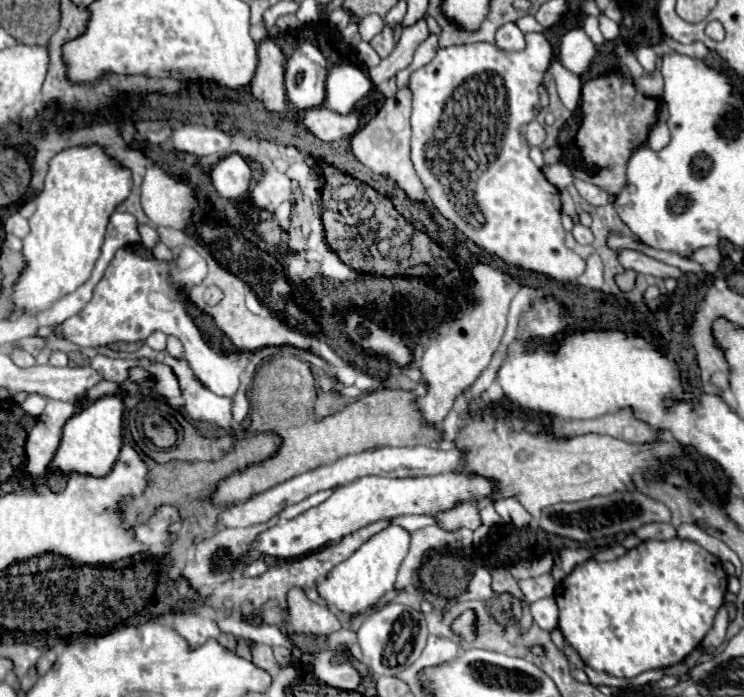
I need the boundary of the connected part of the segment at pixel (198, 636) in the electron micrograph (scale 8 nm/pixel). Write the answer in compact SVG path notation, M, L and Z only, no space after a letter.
M178 615L174 623L176 631L188 641L188 647L202 647L208 639L216 639L222 647L236 651L238 637L232 633L224 633L212 619L204 619L198 615Z

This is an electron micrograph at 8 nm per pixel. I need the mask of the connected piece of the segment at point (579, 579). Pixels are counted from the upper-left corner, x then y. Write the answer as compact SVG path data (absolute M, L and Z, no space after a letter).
M678 537L670 541L642 541L616 561L588 559L560 581L554 595L560 609L558 629L582 661L596 671L636 677L650 669L666 669L684 661L700 647L714 623L716 611L724 603L726 581L728 575L722 569L722 561L694 541Z

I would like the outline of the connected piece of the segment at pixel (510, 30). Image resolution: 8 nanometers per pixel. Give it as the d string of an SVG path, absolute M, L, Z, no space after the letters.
M506 23L496 31L496 45L504 51L522 51L526 47L524 33L516 23Z

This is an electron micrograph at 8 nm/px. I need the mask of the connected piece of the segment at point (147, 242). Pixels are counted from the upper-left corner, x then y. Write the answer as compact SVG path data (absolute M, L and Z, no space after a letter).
M138 223L138 233L140 233L140 237L142 237L142 245L148 247L148 249L158 241L158 233L156 233L150 225Z

